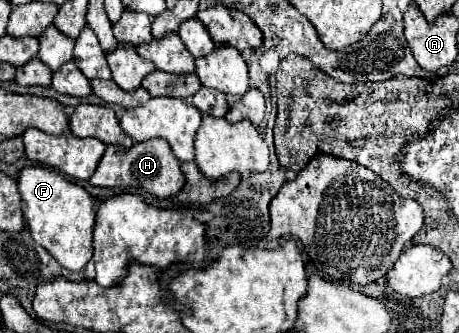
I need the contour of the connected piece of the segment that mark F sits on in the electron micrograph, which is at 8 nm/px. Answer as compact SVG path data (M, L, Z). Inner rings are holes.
M29 165L23 167L17 177L19 195L23 201L23 217L27 223L27 229L35 243L45 247L65 269L81 271L85 263L93 255L93 225L95 225L95 201L93 197L73 181L69 181L63 173Z

